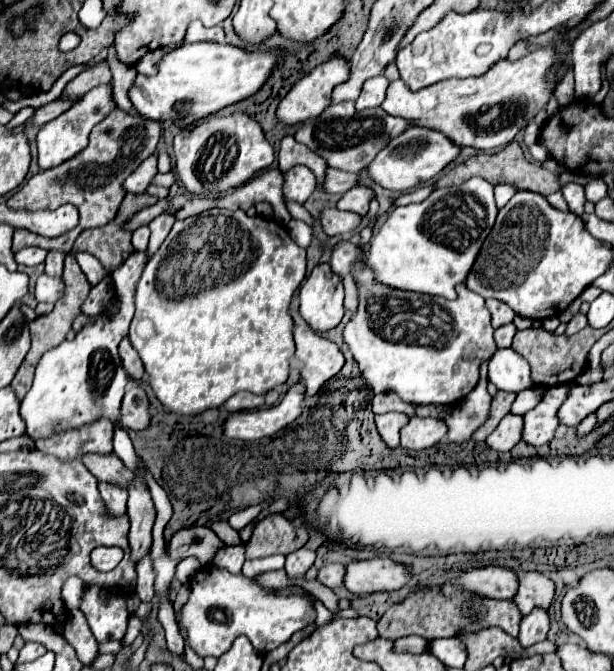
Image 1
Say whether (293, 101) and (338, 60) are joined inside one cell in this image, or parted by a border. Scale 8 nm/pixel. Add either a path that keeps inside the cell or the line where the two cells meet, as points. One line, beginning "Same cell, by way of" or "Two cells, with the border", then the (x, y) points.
Same cell, by way of (313, 90)

